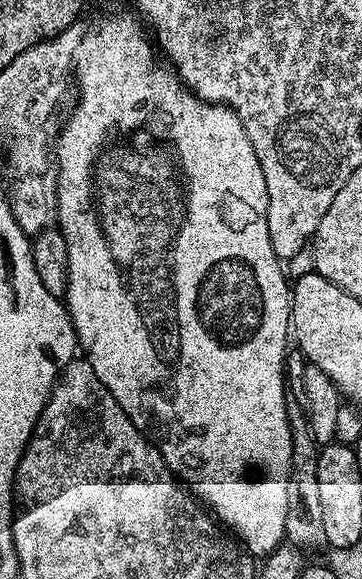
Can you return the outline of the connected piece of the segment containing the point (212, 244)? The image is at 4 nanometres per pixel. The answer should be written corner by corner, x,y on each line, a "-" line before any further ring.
134,16
104,17
95,28
84,32
74,52
72,76
79,84
78,105
67,118
62,133
60,128
56,136
56,228
67,243
66,312
78,336
81,355
90,363
92,370
96,370
96,378
104,382
112,398
120,402
124,414
128,414
131,422
157,444
158,453
171,472
188,485
189,491
237,537
242,547
255,558
265,558
275,552
288,536
290,467
294,464
294,432
290,429
290,412
286,409
286,340
288,344
292,336
292,288
288,280
286,284
283,265
272,250
272,238
268,234
268,186
264,182
264,170
260,170
256,150
252,150
252,142
248,142
248,134
238,115
224,104
201,100
183,84
177,72
162,72
154,57
155,45
143,21

